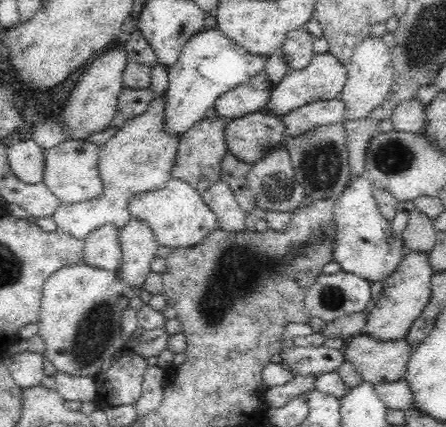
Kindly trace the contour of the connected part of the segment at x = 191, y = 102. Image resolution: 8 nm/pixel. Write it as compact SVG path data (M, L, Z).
M203 26L185 43L179 59L170 67L169 84L165 91L165 126L169 132L182 135L205 117L205 111L214 107L215 101L234 87L250 81L264 69L265 56L253 55L244 47L231 41L216 26Z

